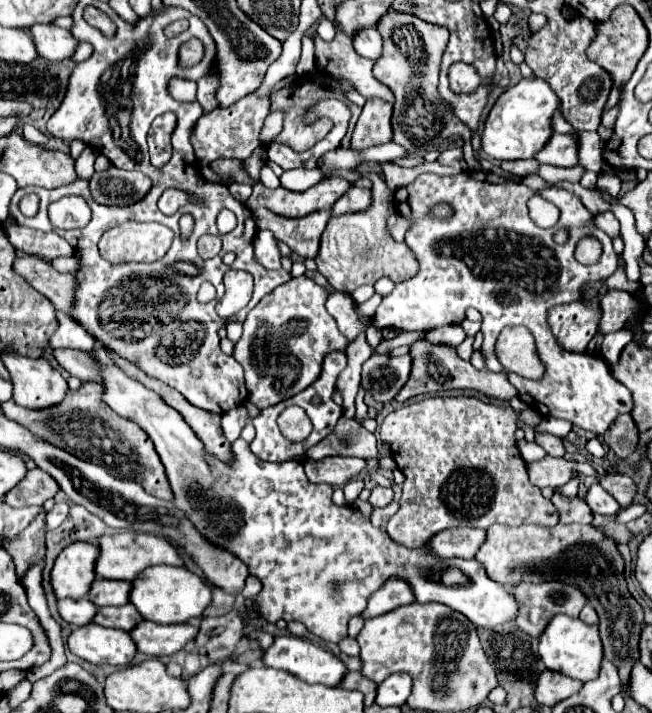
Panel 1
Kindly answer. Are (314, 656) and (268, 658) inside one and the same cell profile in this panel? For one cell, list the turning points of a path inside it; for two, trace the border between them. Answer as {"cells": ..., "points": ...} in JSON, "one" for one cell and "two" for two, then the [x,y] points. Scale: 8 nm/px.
{"cells":"one","points":[[293,666]]}

